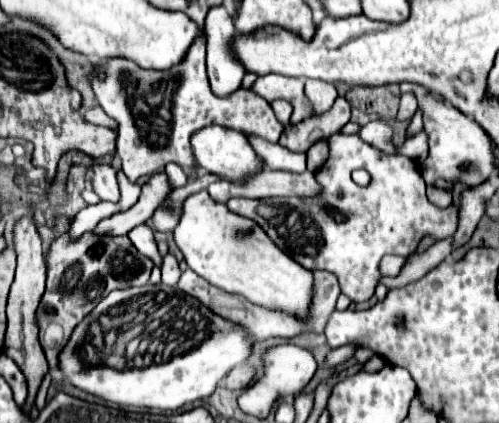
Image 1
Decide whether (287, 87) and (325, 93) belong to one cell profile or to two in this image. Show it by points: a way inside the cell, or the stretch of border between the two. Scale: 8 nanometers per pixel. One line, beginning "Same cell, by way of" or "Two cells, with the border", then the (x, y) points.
Two cells, with the border (307, 79), (305, 81), (305, 95), (306, 98), (309, 100), (311, 106), (310, 116)

